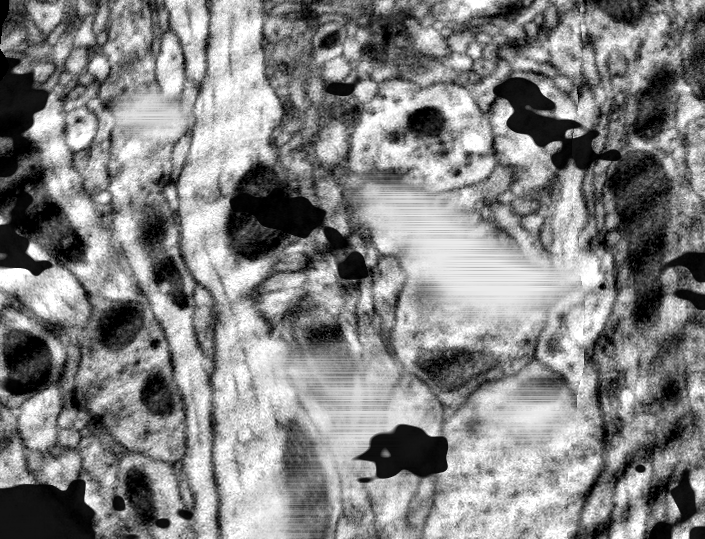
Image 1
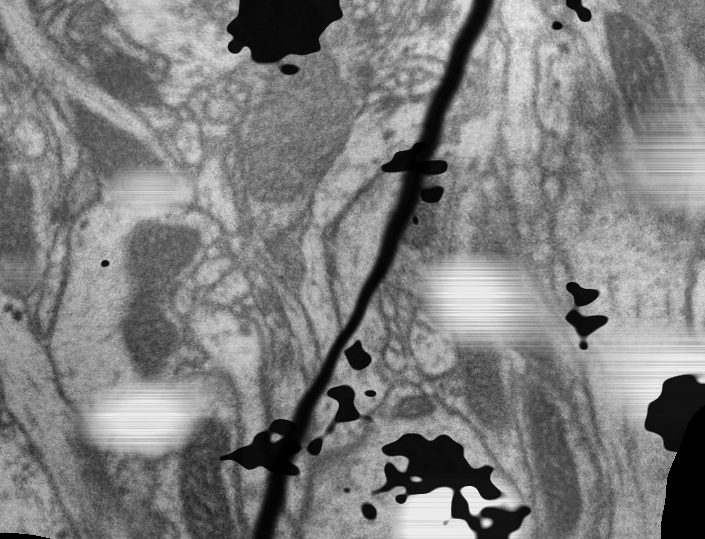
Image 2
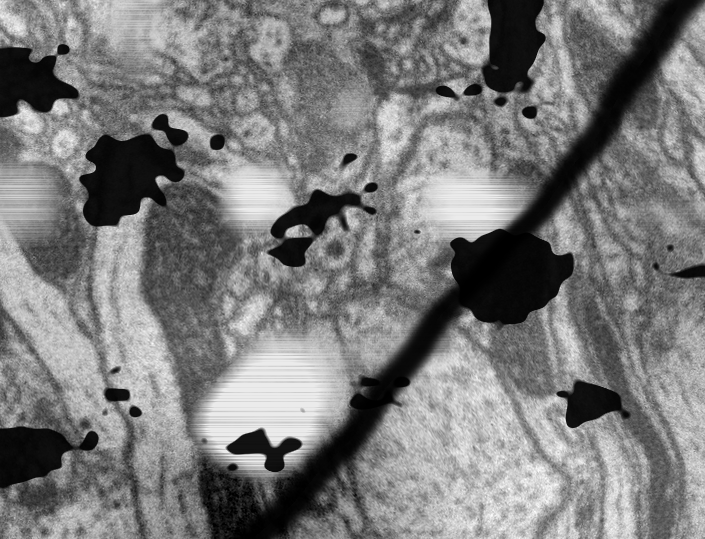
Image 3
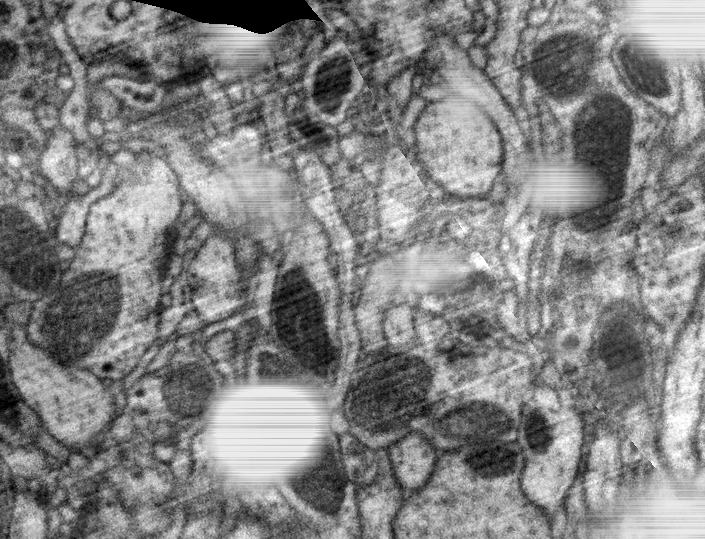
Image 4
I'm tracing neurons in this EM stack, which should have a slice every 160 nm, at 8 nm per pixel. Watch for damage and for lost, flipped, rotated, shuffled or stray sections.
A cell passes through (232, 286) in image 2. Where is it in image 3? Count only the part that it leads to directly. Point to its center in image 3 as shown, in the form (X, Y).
(251, 313)

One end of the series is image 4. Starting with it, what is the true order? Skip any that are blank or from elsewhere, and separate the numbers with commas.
4, 1, 3, 2

